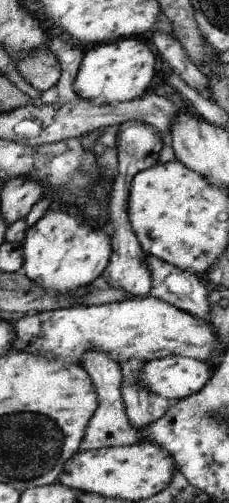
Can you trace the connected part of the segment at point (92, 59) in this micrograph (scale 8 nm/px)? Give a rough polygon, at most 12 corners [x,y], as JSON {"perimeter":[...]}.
{"perimeter":[[135,37],[90,46],[76,83],[94,105],[133,101],[155,78]]}

